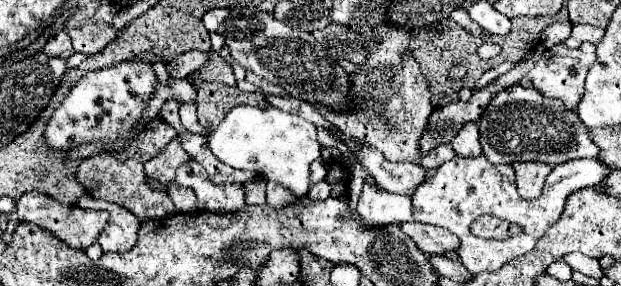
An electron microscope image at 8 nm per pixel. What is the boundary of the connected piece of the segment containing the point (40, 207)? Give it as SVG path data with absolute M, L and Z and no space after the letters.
M38 191L24 193L16 203L16 213L20 221L36 223L44 231L50 231L52 235L56 235L68 247L82 249L82 251L98 241L100 231L104 231L104 227L108 227L108 221L110 221L108 211L90 211L90 209L80 209L76 205L62 205L62 203L56 203L56 199L50 199L48 195Z

